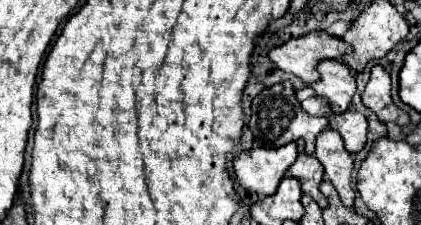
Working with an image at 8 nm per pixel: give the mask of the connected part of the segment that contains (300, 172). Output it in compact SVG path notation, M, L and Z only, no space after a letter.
M300 153L298 159L296 159L296 163L290 165L288 175L296 177L296 179L300 181L302 191L304 191L306 195L310 195L310 197L320 205L320 209L326 209L328 201L326 201L326 197L324 197L324 195L320 193L320 189L318 189L318 185L320 185L320 181L322 181L322 175L324 175L324 169L322 169L320 161L314 159L314 155Z

